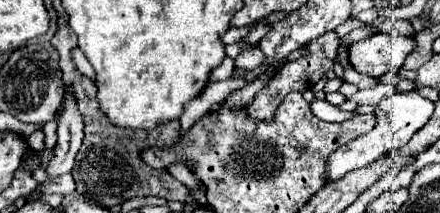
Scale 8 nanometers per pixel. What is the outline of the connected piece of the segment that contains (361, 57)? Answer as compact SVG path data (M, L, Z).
M377 33L365 41L349 45L349 63L357 73L381 77L389 71L401 69L405 57L417 47L415 37Z

